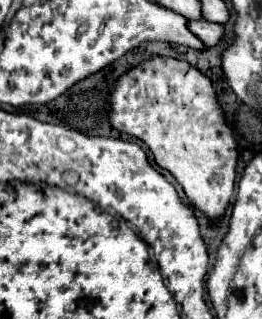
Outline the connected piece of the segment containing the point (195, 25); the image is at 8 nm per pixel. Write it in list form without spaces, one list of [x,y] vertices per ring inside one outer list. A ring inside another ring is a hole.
[[[191,20],[189,22],[189,30],[199,36],[199,40],[205,46],[217,46],[223,38],[225,38],[225,30],[221,24],[213,24],[207,20]]]

